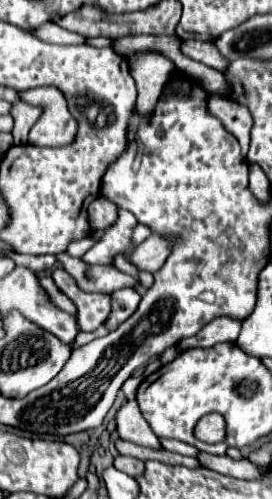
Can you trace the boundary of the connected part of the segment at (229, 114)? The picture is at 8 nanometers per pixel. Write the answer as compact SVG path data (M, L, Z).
M218 95L210 97L208 109L240 141L242 153L246 155L248 143L250 143L250 129L252 129L252 117L250 117L248 109L244 105L230 101L228 97L218 97Z

